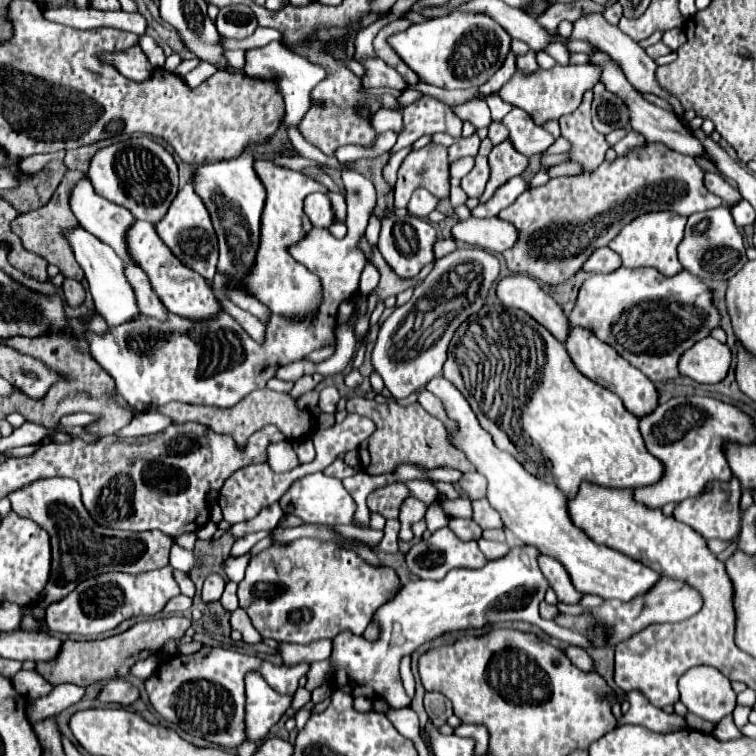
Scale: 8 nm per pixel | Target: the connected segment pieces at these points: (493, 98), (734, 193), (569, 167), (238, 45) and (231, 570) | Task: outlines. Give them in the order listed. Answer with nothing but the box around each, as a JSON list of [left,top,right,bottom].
[[475,92,513,121],[703,171,741,207],[548,162,583,178],[221,27,283,50],[223,553,251,583]]

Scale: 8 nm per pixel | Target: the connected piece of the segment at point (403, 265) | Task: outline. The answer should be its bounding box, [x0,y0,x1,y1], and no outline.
[379,217,435,277]

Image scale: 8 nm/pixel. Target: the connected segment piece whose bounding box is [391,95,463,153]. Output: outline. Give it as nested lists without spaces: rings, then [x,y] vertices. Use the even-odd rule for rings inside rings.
[[[423,95],[415,103],[407,105],[403,109],[403,123],[405,129],[399,135],[395,147],[391,149],[393,153],[413,145],[423,135],[449,133],[451,137],[461,137],[463,127],[463,121],[453,113],[453,109],[445,101],[431,95]]]

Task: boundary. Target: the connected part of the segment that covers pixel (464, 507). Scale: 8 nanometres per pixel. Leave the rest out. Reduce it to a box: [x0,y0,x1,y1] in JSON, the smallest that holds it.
[439,495,471,519]

